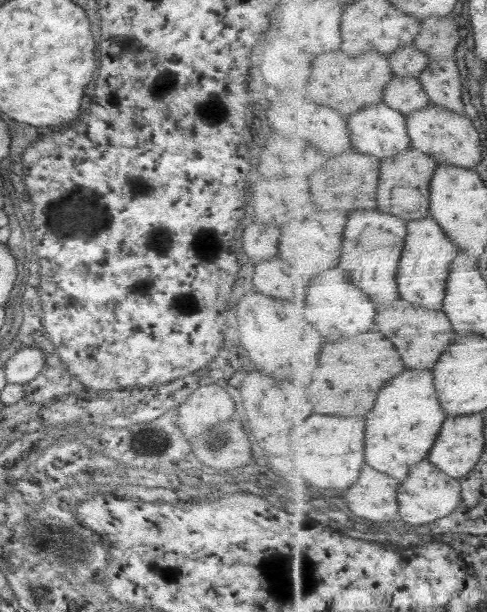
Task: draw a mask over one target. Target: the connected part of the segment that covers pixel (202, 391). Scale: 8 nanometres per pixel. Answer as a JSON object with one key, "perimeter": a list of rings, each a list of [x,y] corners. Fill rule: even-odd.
{"perimeter":[[[219,385],[199,387],[176,410],[178,426],[189,441],[235,415],[233,399]]]}

